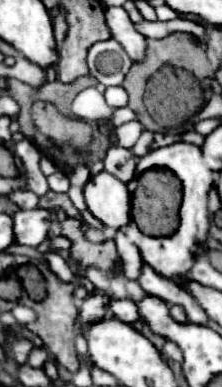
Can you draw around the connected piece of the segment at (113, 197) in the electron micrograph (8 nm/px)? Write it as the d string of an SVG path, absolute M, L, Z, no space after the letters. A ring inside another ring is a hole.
M103 171L85 185L85 201L93 217L109 229L121 229L131 219L131 195L123 181Z

